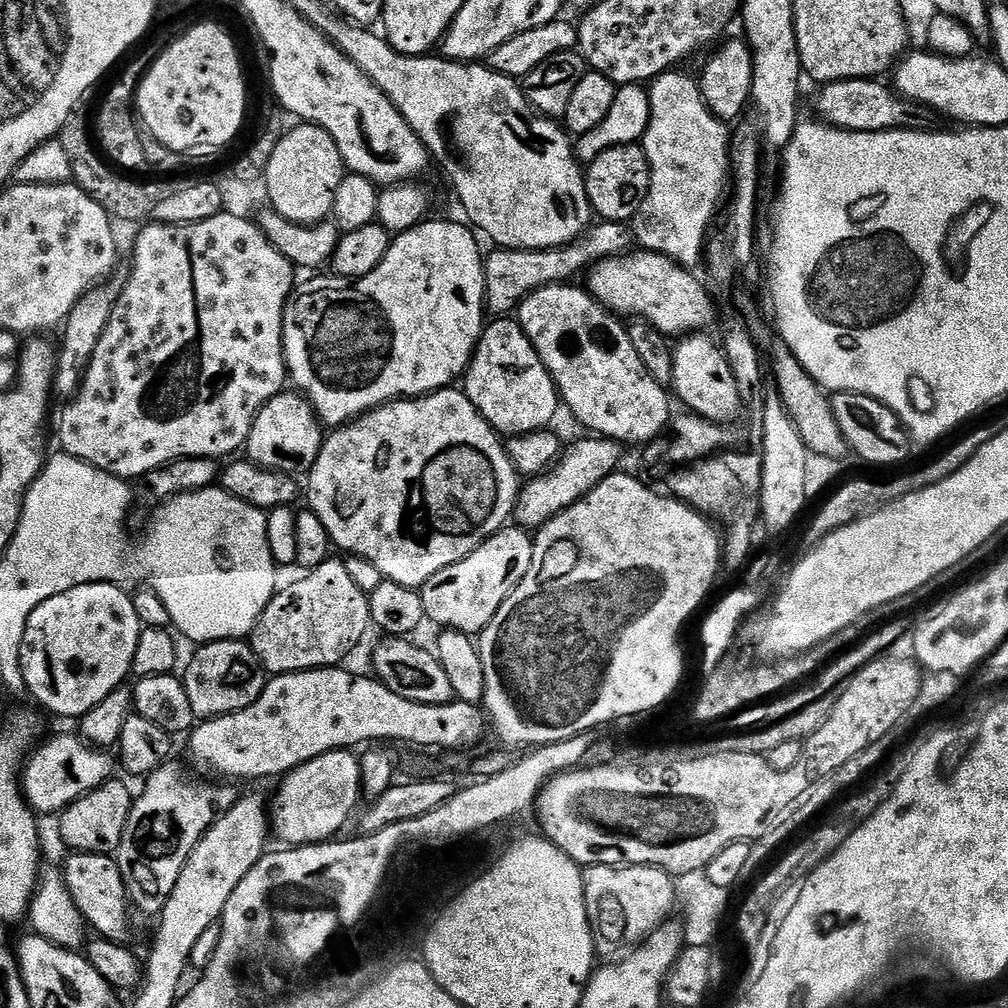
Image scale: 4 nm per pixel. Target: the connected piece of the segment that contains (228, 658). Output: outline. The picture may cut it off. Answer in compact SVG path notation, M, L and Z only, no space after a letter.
M213 640L195 649L196 657L188 664L188 669L182 672L182 679L186 686L186 695L190 698L190 710L194 710L197 721L215 720L217 716L229 716L235 712L246 710L262 694L268 685L269 673L264 670L264 663L254 654L251 643L239 640Z

